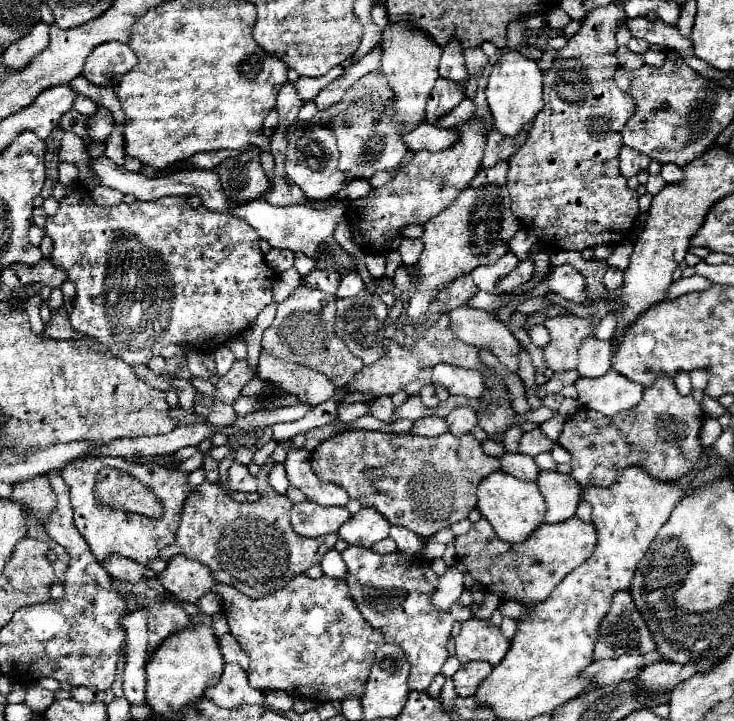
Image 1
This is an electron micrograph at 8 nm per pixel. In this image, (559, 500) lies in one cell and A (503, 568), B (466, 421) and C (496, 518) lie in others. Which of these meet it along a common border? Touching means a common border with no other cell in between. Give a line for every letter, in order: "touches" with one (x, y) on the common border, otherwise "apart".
A: touches (559, 521)
B: apart
C: touches (543, 499)

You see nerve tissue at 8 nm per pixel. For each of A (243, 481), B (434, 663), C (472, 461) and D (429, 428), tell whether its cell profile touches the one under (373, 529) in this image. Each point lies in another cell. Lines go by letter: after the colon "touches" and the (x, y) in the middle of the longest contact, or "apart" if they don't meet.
A: apart
B: touches (360, 545)
C: touches (379, 513)
D: apart

